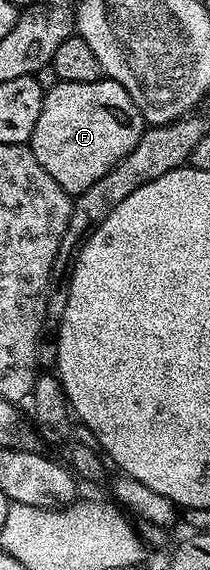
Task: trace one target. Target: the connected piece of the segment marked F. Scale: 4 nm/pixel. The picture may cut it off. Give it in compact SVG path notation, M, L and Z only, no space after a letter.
M106 77L88 83L65 83L60 81L57 89L46 92L43 97L43 112L37 117L29 146L33 157L41 161L41 169L61 185L68 195L74 197L85 193L93 181L101 181L113 165L117 165L141 141L145 130L145 120L137 105L129 97L127 90L117 81Z

